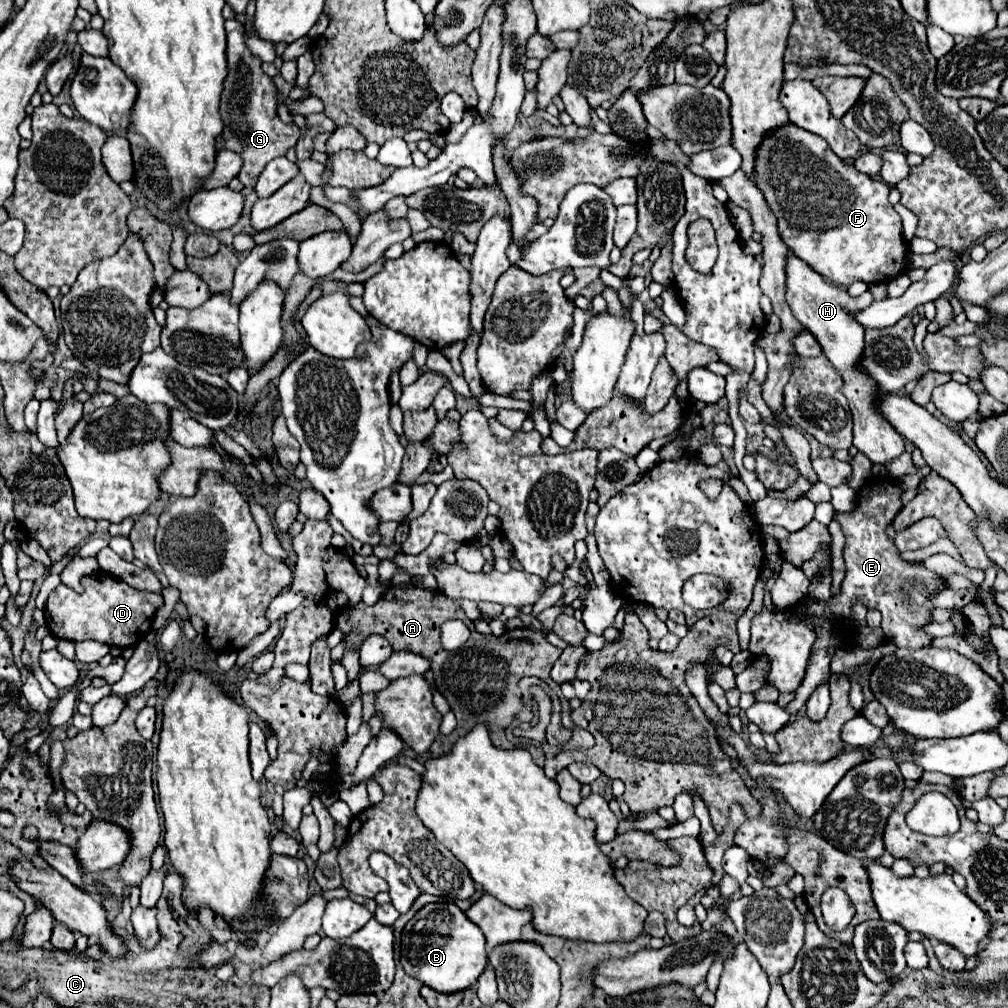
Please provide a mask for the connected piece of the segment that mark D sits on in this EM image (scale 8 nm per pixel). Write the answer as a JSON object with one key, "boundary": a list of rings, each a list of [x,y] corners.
{"boundary":[[[102,571],[82,577],[82,587],[84,591],[76,593],[66,585],[58,585],[46,601],[46,623],[50,633],[54,633],[58,639],[92,639],[116,647],[134,647],[148,635],[152,627],[152,617],[164,603],[162,595],[138,591],[126,585],[122,579]]]}

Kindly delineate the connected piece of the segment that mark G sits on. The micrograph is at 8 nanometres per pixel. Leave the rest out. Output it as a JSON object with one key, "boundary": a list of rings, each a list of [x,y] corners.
{"boundary":[[[236,19],[226,21],[226,59],[228,59],[228,75],[224,79],[224,91],[220,99],[220,115],[224,121],[224,131],[216,137],[216,147],[230,149],[238,153],[244,161],[238,179],[244,187],[254,187],[258,175],[264,167],[276,159],[286,155],[290,147],[296,145],[300,131],[296,125],[286,125],[278,119],[278,87],[274,81],[260,69],[260,59],[254,57],[244,45],[244,25]]]}

